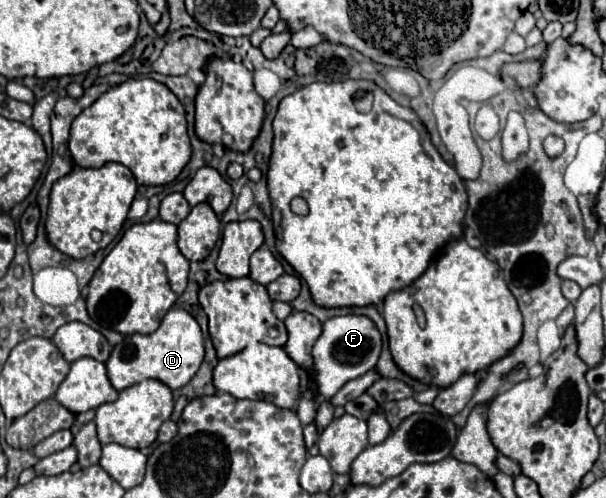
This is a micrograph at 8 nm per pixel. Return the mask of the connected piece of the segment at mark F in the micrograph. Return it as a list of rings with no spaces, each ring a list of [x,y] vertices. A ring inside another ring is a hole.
[[[366,315],[330,317],[324,323],[322,335],[318,337],[318,341],[312,349],[314,369],[316,369],[316,383],[318,383],[318,397],[302,395],[302,399],[298,403],[298,409],[296,409],[302,425],[312,423],[314,417],[316,417],[318,405],[324,399],[332,399],[344,383],[364,375],[370,369],[374,369],[376,363],[378,363],[378,357],[380,357],[380,349],[382,349],[382,337],[380,337],[380,331],[376,329],[376,325],[370,317],[366,317]]]

